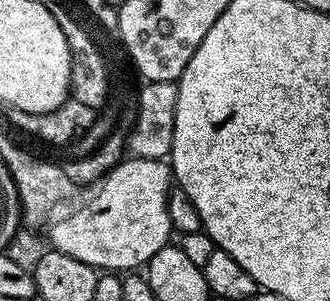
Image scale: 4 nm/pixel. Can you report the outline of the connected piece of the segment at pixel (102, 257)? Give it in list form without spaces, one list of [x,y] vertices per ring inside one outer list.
[[[127,157],[97,183],[91,202],[50,226],[49,245],[102,272],[134,272],[171,241],[168,196],[172,171],[157,158]]]

